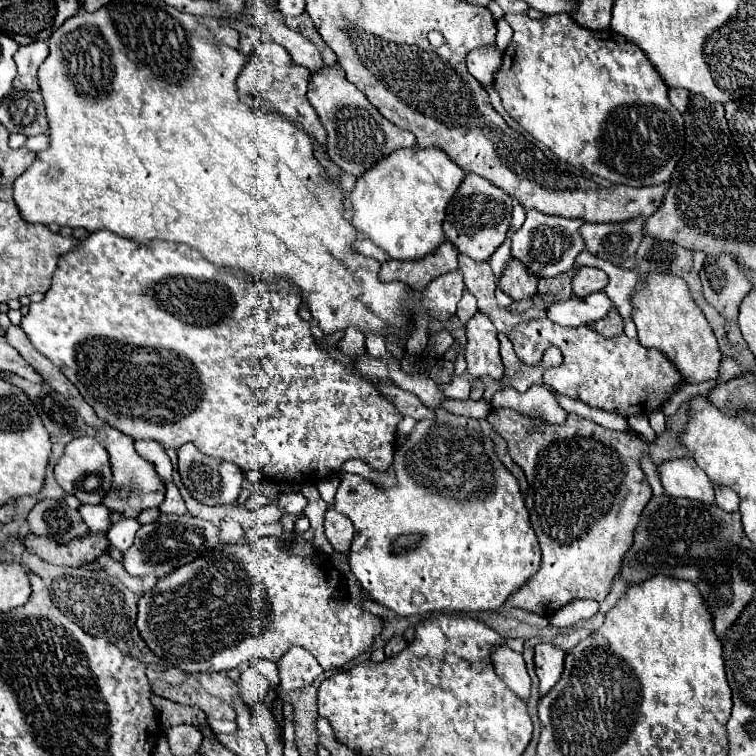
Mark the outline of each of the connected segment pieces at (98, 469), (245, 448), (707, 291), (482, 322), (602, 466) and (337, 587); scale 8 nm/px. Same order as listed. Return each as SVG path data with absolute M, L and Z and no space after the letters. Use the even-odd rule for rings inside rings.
M95 437L73 439L55 465L55 479L65 493L75 495L83 505L99 505L105 493L111 489L111 463L107 451Z
M101 229L89 233L89 237L79 243L79 247L59 257L59 269L53 275L51 289L45 293L45 299L41 303L29 305L29 313L21 319L21 329L27 333L31 345L49 361L53 361L53 365L57 365L63 375L79 389L79 393L95 409L99 419L107 421L107 425L133 439L155 439L163 447L173 449L179 449L183 443L191 441L205 455L235 463L245 473L255 469L265 479L275 481L301 479L301 483L315 485L325 477L339 473L343 463L349 459L361 459L375 471L387 471L393 463L397 425L403 415L395 409L395 405L391 405L387 397L383 397L383 393L379 393L379 387L375 383L351 373L343 363L333 359L323 347L315 343L309 323L299 317L300 307L299 289L295 289L295 283L285 277L267 283L242 270L211 265L201 257L201 253L187 245L167 241L139 245Z
M729 255L707 257L699 277L703 281L703 297L707 303L713 305L723 319L737 323L739 305L751 291L741 265Z
M475 313L467 321L467 371L469 374L482 378L489 376L495 380L503 377L505 368L499 355L499 339L497 331L487 315Z
M497 407L487 415L487 421L507 441L511 459L523 469L527 477L529 489L525 495L525 505L531 517L531 527L537 533L543 551L541 569L519 591L515 591L509 597L507 605L543 617L551 617L553 611L561 609L563 605L575 599L603 601L605 595L609 593L611 581L619 575L627 549L631 549L633 545L633 535L639 525L643 507L653 497L651 485L647 483L647 477L639 461L641 457L651 457L653 463L661 465L663 461L691 457L687 447L683 447L683 443L679 441L689 421L689 409L669 417L665 431L657 435L655 441L647 441L643 435L631 431L605 429L585 417L571 415L571 413L567 415L563 425L545 425L545 423L537 425L537 421L527 415L521 415L513 409Z
M283 533L281 537L263 537L263 539L255 541L253 545L247 545L247 543L241 543L241 545L223 545L221 549L213 549L207 555L197 557L189 565L183 565L183 569L175 569L163 581L159 581L155 585L155 589L151 589L149 593L145 593L139 599L139 605L137 605L137 609L139 609L137 611L137 631L143 637L145 645L151 649L151 653L157 655L169 667L179 667L185 673L203 673L203 671L229 671L229 669L239 667L241 663L247 663L253 657L261 657L261 659L269 659L269 661L279 661L291 647L299 645L299 647L307 649L325 671L335 671L335 669L341 669L351 659L355 659L357 655L361 655L367 647L371 647L373 641L375 641L375 637L381 633L383 621L379 617L371 615L371 613L361 611L355 603L351 603L343 595L343 577L333 567L333 563L331 563L329 557L325 557L321 553L315 553L315 555L309 555L309 557L289 555L287 551L283 551L279 547L279 541L281 539L291 539L291 533Z

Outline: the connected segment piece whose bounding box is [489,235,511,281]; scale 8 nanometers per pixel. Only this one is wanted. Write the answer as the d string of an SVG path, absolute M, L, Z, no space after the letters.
M511 235L503 241L503 245L491 255L491 259L489 259L489 265L491 265L491 269L493 269L493 273L497 275L497 281L499 281L499 277L501 277L501 273L503 273L503 267L505 267L505 263L511 257Z

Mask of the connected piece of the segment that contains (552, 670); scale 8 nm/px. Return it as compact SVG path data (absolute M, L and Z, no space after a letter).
M553 643L535 645L535 671L541 681L541 693L551 691L553 685L559 681L563 671L563 657L565 653Z

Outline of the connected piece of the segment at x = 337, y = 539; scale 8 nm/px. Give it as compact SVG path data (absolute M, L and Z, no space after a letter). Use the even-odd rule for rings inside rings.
M329 509L325 513L325 535L337 553L345 553L345 555L349 553L353 531L355 529L349 517L345 517L343 513L337 513L335 509Z

